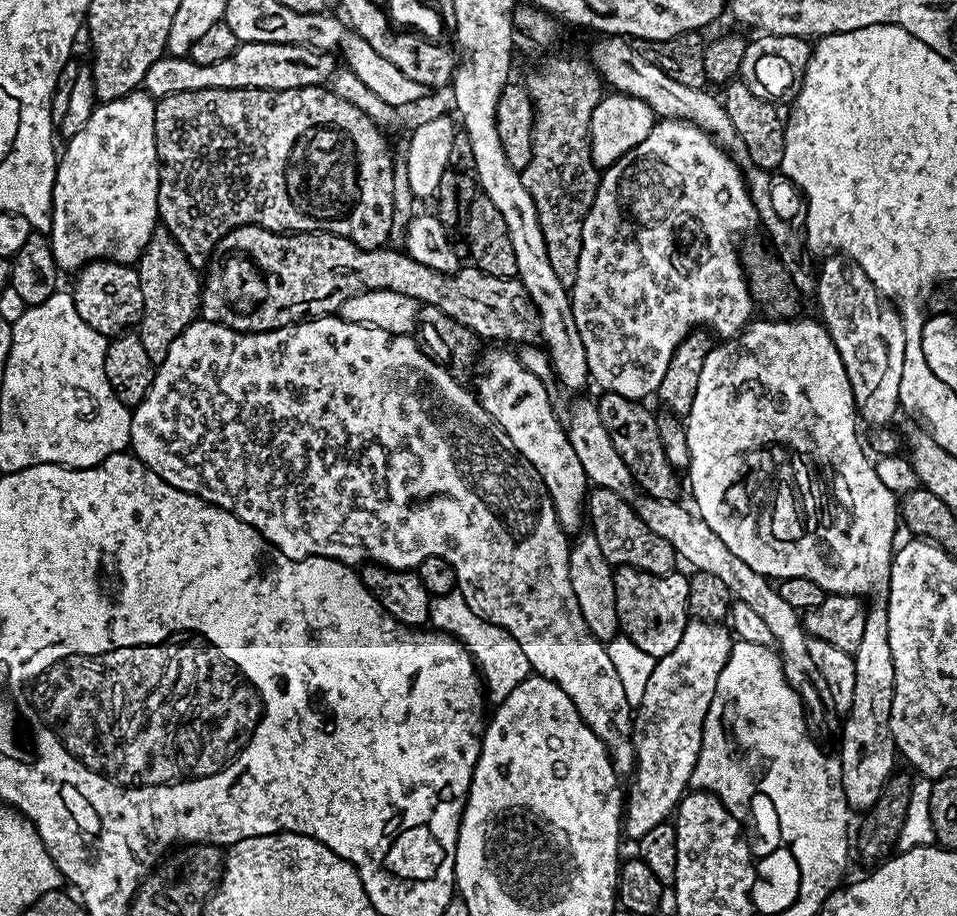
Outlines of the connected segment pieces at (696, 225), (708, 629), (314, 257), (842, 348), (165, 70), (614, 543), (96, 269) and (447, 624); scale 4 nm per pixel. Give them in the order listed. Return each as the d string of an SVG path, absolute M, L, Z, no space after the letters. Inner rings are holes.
M657 119L646 139L638 142L634 150L622 154L618 162L603 169L596 197L582 226L582 254L578 258L578 278L570 285L570 295L574 310L574 326L578 326L582 346L586 346L589 377L593 381L597 380L604 392L622 394L622 398L643 401L648 398L644 396L651 397L655 393L656 387L666 374L666 366L670 366L670 358L674 358L674 350L689 334L705 328L713 333L716 331L720 338L738 336L753 319L754 301L752 291L748 289L748 277L744 275L742 256L738 248L736 252L736 239L754 231L756 224L758 228L760 223L761 218L756 203L752 200L741 165L737 164L715 139L702 131L698 125L688 120Z
M689 619L686 630L682 630L682 639L678 641L678 646L674 646L674 650L670 654L659 657L654 666L654 674L650 674L650 682L646 682L646 694L642 694L642 702L640 707L634 712L634 727L632 730L632 745L636 748L636 766L631 773L632 785L626 788L626 807L622 813L622 832L625 837L628 836L632 842L639 842L642 834L646 834L650 830L654 830L654 826L665 823L675 813L677 804L684 795L689 791L692 782L692 771L698 762L698 754L702 746L702 730L706 722L706 714L710 710L710 702L714 698L714 690L718 686L718 674L722 674L722 666L726 666L728 655L732 653L732 645L734 636L731 631L723 623L712 623L706 620Z
M247 224L235 228L216 243L202 282L210 282L212 276L218 276L218 264L222 266L220 288L224 290L224 294L212 298L226 300L222 310L230 312L230 316L226 318L232 318L229 329L235 332L257 331L266 334L275 328L299 324L301 320L339 313L342 302L346 302L346 298L354 298L360 292L387 290L404 294L421 305L438 307L485 341L508 338L514 342L522 340L521 343L532 344L539 339L540 315L519 277L504 279L497 275L486 275L473 264L465 265L466 268L459 267L454 273L442 274L416 262L405 251L390 249L359 248L354 242L329 232L271 232L257 224Z
M832 254L821 264L824 265L818 268L814 293L820 307L818 316L842 358L842 366L846 366L857 417L863 423L865 420L864 424L868 426L891 425L900 408L906 358L906 332L902 318L895 307L885 303L864 271L847 256Z
M254 42L241 44L230 54L230 58L214 66L198 66L191 58L161 56L150 70L146 70L143 91L153 98L197 92L198 90L218 90L219 88L249 88L250 90L294 90L314 88L331 81L338 65L329 53L321 52L307 44L270 44Z
M593 487L587 493L586 520L588 524L592 523L589 524L590 530L594 534L594 538L598 538L598 547L602 550L602 558L606 558L609 564L621 568L637 568L655 576L666 576L677 567L678 557L670 546L670 542L666 542L666 538L658 538L658 534L654 534L654 530L650 530L650 526L646 526L646 522L642 522L635 507L625 497L614 494L614 490Z
M94 260L75 273L76 285L70 288L74 306L82 314L86 326L98 330L98 334L115 338L139 325L142 306L142 282L139 271L130 264L115 264L112 260Z
M459 590L450 594L431 597L432 605L428 611L431 627L437 632L447 632L449 636L459 640L464 649L476 661L476 667L482 677L489 701L499 702L505 700L532 672L530 662L526 662L526 654L522 654L522 646L514 642L514 638L504 628L491 624L489 620L478 618L470 606L466 606L466 598L462 598Z

